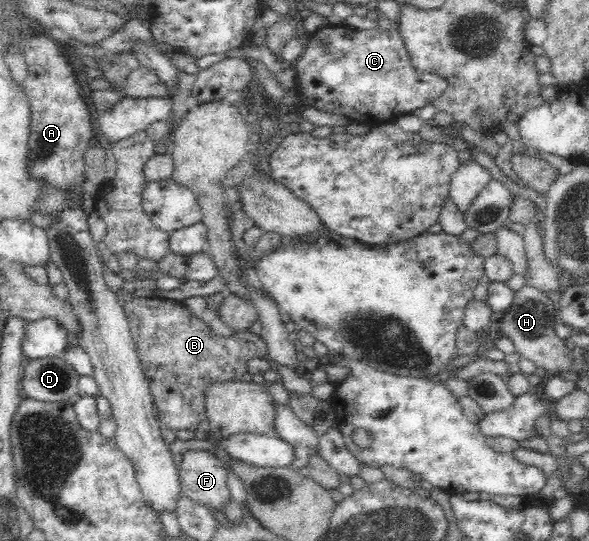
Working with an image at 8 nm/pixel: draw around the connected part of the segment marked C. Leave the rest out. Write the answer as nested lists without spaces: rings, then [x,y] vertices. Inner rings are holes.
[[[333,23],[310,35],[305,52],[291,62],[291,67],[296,72],[295,85],[298,97],[307,107],[343,114],[351,122],[362,123],[370,128],[385,122],[395,123],[396,118],[436,100],[446,89],[446,80],[441,76],[419,73],[413,69],[397,27],[386,32],[380,27],[358,30],[346,24]]]

